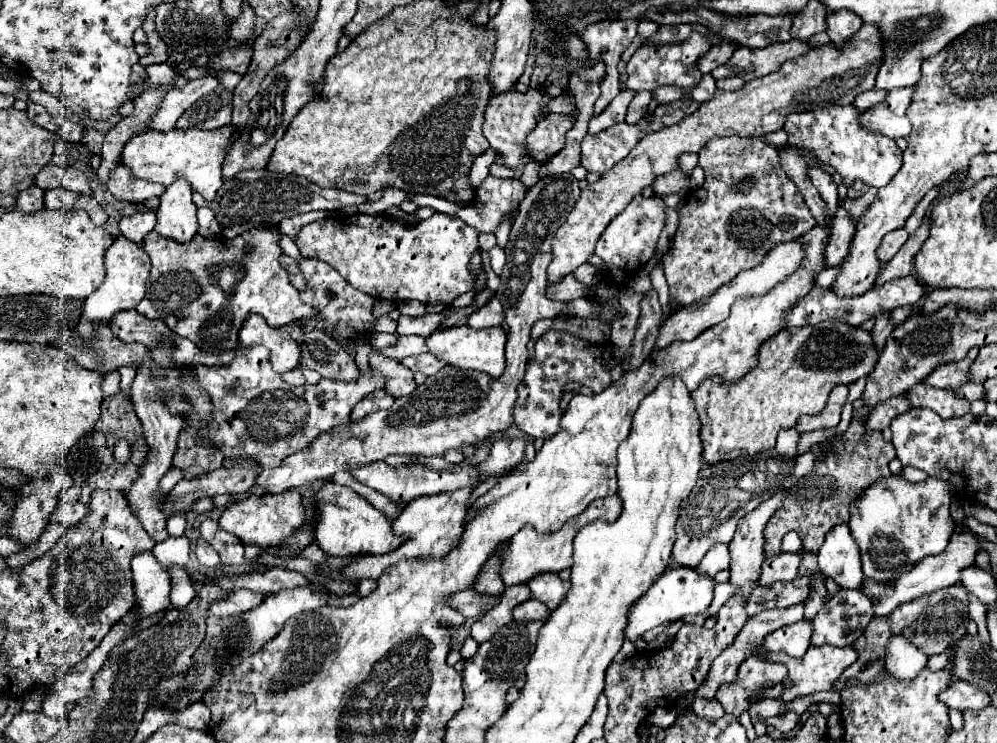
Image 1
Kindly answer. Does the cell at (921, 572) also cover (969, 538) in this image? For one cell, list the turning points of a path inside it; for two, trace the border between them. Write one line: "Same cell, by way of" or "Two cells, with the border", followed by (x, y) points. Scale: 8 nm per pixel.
Same cell, by way of (938, 575), (948, 564), (971, 542)

